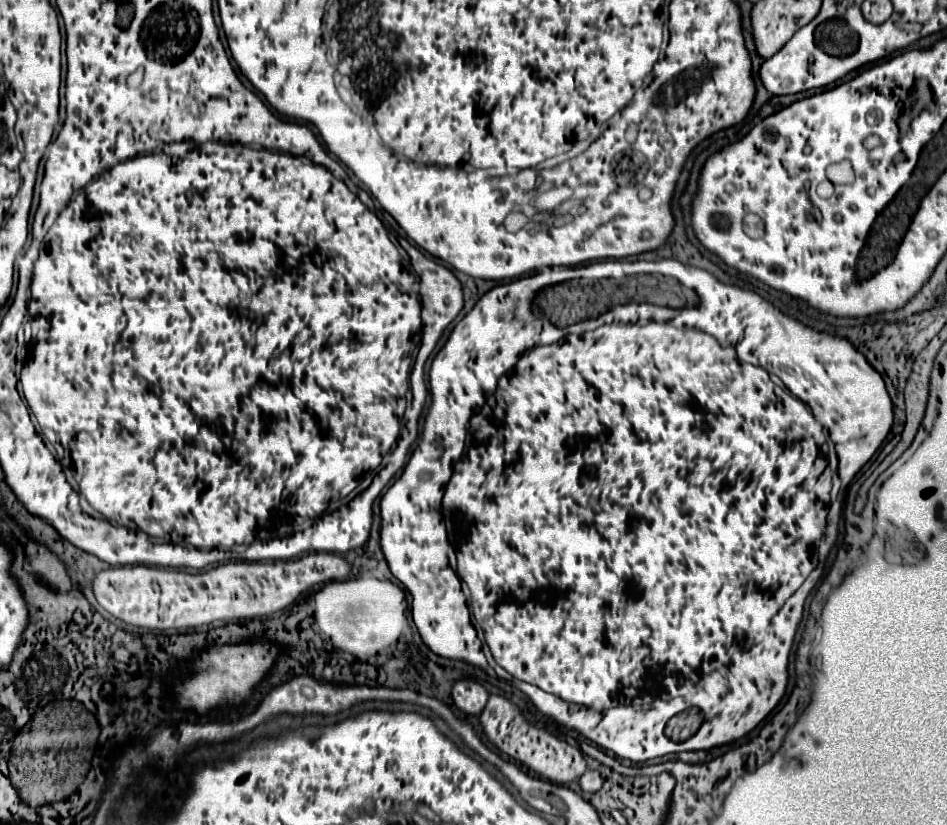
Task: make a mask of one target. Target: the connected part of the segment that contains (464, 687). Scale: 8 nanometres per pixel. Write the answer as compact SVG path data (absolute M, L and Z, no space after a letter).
M458 681L452 689L452 699L462 713L480 715L488 703L488 693L476 681Z

